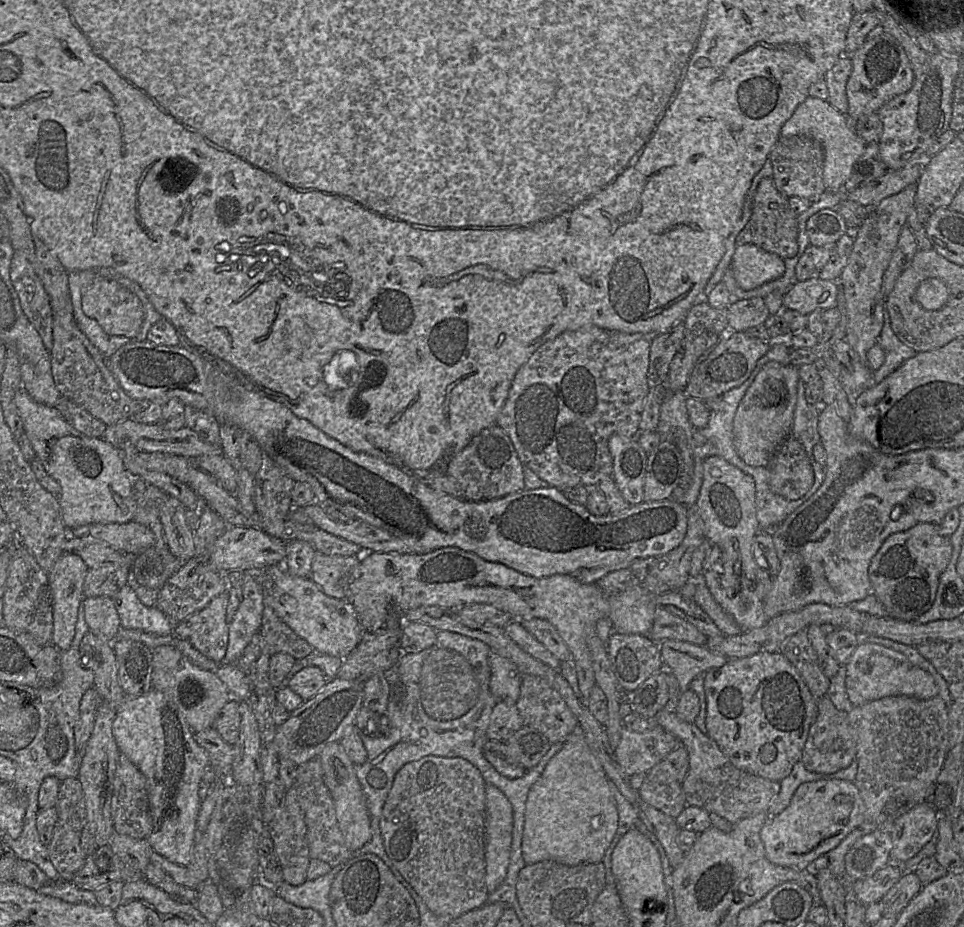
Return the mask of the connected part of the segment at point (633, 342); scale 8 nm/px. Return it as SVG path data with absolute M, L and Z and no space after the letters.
M589 326L577 330L566 330L554 339L543 343L523 364L515 374L508 396L500 410L496 425L501 427L511 439L521 463L530 468L539 478L548 483L549 487L556 487L560 491L568 487L596 487L599 481L613 474L613 459L608 448L611 435L620 435L635 439L638 435L643 411L643 403L650 391L647 374L649 368L651 338L643 333L625 333L607 330L597 326Z

